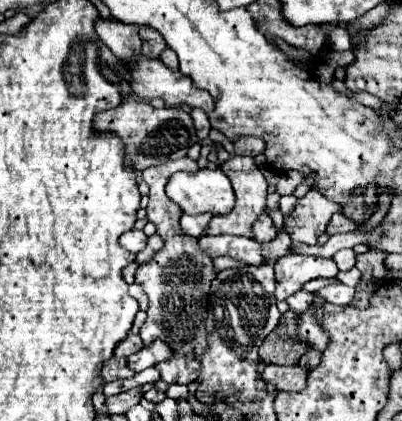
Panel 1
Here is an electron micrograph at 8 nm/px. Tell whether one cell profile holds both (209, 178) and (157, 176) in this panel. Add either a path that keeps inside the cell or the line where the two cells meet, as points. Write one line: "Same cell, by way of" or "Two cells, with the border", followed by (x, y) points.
Two cells, with the border (183, 214), (182, 208), (166, 195), (166, 183), (169, 183), (170, 177), (174, 173), (182, 171), (195, 173), (199, 169)

